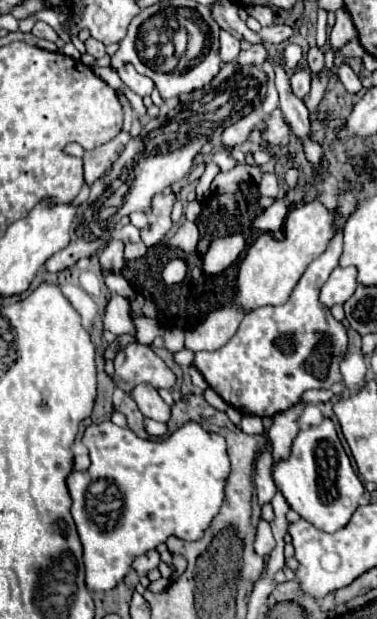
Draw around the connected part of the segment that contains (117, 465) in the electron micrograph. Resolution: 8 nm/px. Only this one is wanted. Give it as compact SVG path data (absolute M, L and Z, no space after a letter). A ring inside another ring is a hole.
M105 420L87 426L83 444L89 448L91 464L85 472L73 470L67 476L67 488L72 499L71 515L83 544L89 590L115 588L137 556L167 542L169 536L199 540L219 512L225 498L223 486L229 476L229 454L221 434L205 432L197 422L187 422L169 436L163 436L163 442L155 442L139 438L127 426L121 428ZM97 476L117 480L117 486L125 492L125 512L121 512L121 520L111 529L91 526L85 516L85 484L97 480Z

